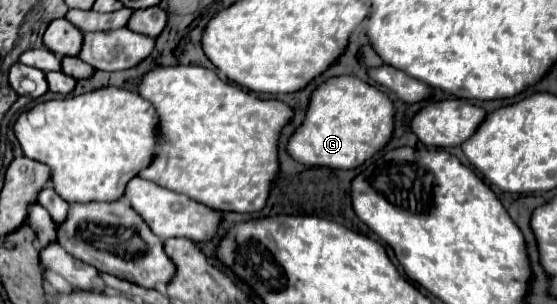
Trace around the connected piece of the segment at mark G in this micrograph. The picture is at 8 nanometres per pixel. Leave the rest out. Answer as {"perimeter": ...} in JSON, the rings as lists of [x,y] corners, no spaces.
{"perimeter":[[[354,76],[332,78],[312,94],[306,120],[292,136],[288,152],[306,166],[354,170],[392,140],[394,116],[394,102],[376,86]]]}

